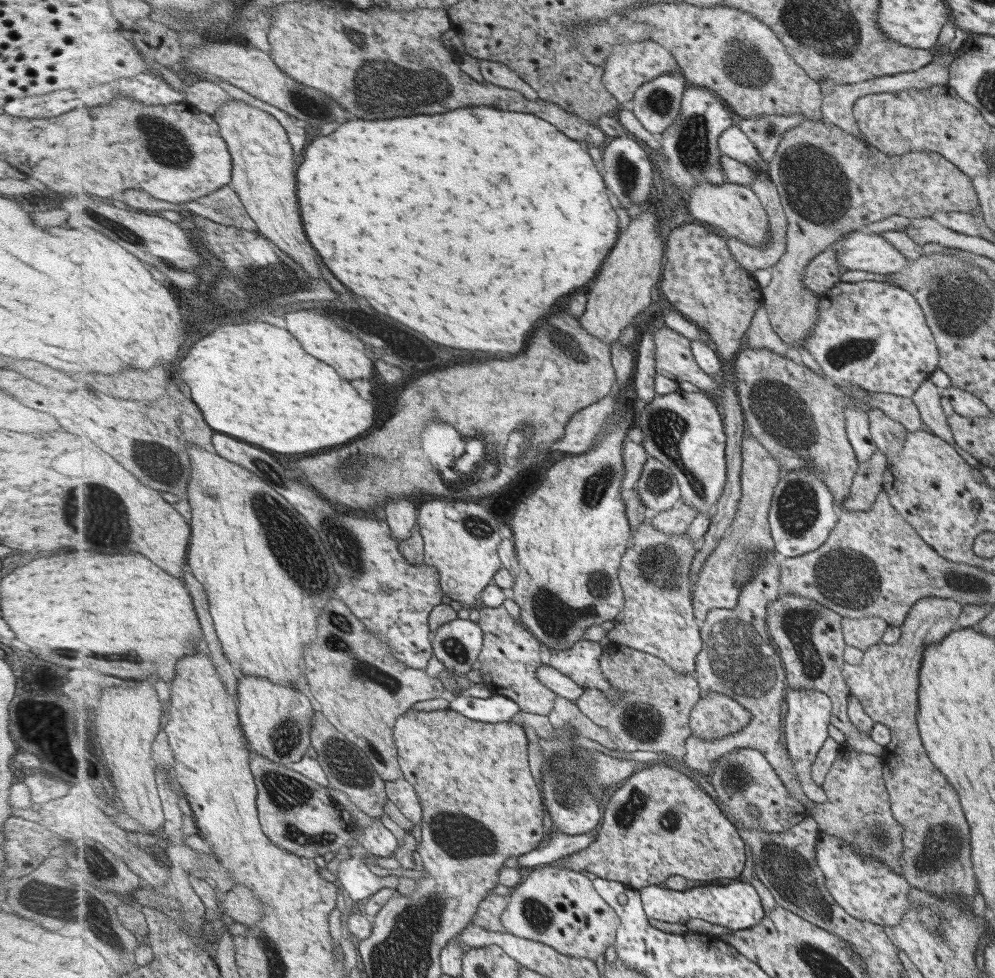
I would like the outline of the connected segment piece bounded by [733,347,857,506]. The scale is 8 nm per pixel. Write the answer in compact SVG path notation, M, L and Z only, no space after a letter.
M742 347L733 366L746 434L775 456L782 472L815 469L839 506L849 492L857 468L844 419L846 394L805 365L795 364L785 355L766 348Z

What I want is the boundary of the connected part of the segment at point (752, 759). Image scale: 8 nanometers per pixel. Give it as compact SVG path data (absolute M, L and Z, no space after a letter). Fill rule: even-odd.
M742 748L723 755L714 766L711 786L723 802L726 812L740 824L760 828L763 832L783 832L807 816L807 810L791 796L787 786L780 781L775 769L767 762L762 752ZM753 806L755 812L748 808Z

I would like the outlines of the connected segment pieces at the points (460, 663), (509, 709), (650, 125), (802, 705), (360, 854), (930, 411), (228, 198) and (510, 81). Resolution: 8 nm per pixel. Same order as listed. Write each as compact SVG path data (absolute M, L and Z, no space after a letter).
M457 619L433 632L434 656L447 670L467 673L475 671L483 650L484 630L479 623Z
M493 694L490 698L459 696L451 698L449 709L455 710L479 722L509 722L517 712L519 704L508 696Z
M681 71L642 84L632 100L632 111L649 132L661 136L679 118L688 85L689 81Z
M789 689L788 695L785 696L785 704L784 727L787 755L807 799L815 803L825 803L827 797L824 790L816 785L810 776L812 775L812 764L816 761L820 748L827 742L827 726L832 722L829 714L831 713L831 702L825 693L815 689Z
M353 845L349 851L351 857L339 864L337 883L348 901L363 901L383 888L383 880L367 866L371 859L365 848Z
M927 378L917 387L916 391L917 396L911 395L910 399L919 410L921 420L929 428L929 432L953 445L952 432L946 423L946 416L940 405L941 396L938 393L938 387Z
M231 184L209 196L193 200L190 212L214 220L219 225L259 232L257 224Z
M479 60L480 72L487 83L521 92L529 100L540 98L539 93L511 67L491 60Z

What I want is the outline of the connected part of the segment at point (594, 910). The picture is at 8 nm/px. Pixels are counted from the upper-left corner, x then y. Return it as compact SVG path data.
M563 866L525 871L524 880L508 897L503 922L507 933L552 946L557 952L599 960L617 940L621 918L601 898L589 876Z

